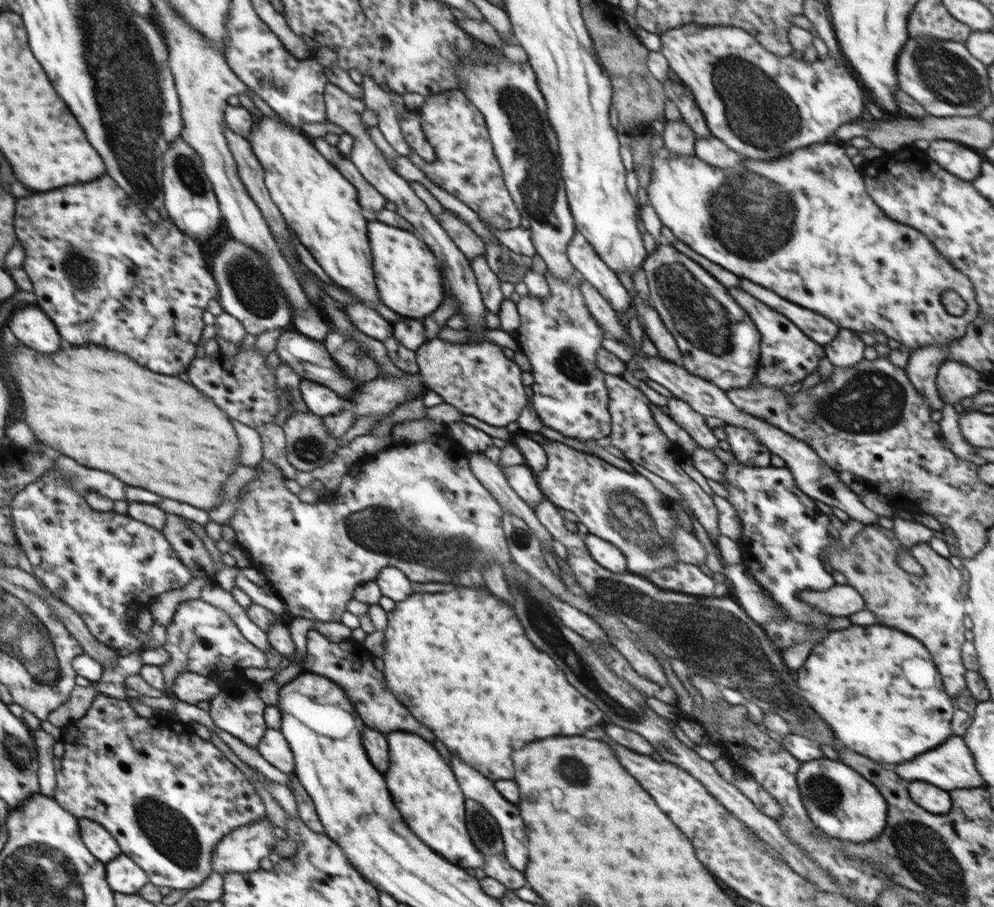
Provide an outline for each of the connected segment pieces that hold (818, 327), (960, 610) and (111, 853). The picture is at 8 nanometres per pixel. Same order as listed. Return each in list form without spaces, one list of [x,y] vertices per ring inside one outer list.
[[[740,278],[740,288],[750,292],[752,296],[756,296],[766,306],[770,306],[770,308],[778,310],[780,314],[784,314],[786,318],[790,318],[808,338],[818,344],[825,345],[832,342],[841,329],[825,316],[816,314],[813,310],[798,306],[789,300],[784,300],[778,294],[774,294],[772,290],[766,290],[754,282],[748,282],[748,278]]]
[[[878,523],[866,525],[852,541],[854,544],[849,548],[840,545],[837,547],[838,552],[830,555],[831,568],[842,572],[846,576],[847,585],[854,586],[862,594],[862,598],[866,600],[866,608],[876,614],[876,624],[890,626],[890,628],[902,630],[910,636],[916,636],[930,650],[932,660],[934,660],[938,672],[942,674],[946,692],[952,698],[962,694],[962,691],[967,689],[966,680],[964,679],[967,670],[961,657],[962,644],[966,640],[964,637],[964,632],[966,632],[966,627],[964,627],[964,606],[966,606],[967,595],[965,593],[966,584],[962,580],[960,569],[956,569],[947,558],[936,553],[927,542],[919,542],[912,548],[904,546],[904,549],[910,551],[920,563],[920,566],[924,569],[924,575],[920,578],[908,574],[897,563],[897,556],[903,545],[897,539],[893,529],[880,527]]]
[[[84,818],[79,821],[79,830],[82,832],[87,849],[100,859],[100,862],[106,864],[122,853],[122,848],[114,835],[101,824]]]

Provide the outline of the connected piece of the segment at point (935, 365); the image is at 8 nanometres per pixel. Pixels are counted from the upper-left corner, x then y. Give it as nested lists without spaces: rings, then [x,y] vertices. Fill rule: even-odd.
[[[931,344],[923,346],[909,355],[905,366],[906,376],[921,394],[931,410],[943,410],[945,405],[935,383],[939,366],[947,360],[945,350],[949,344]]]

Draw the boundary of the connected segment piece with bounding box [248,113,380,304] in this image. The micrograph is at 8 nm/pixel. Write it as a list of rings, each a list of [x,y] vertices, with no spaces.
[[[263,113],[260,123],[256,127],[253,126],[248,140],[265,170],[265,185],[271,199],[302,245],[310,251],[332,282],[354,294],[356,298],[360,298],[360,303],[376,304],[378,300],[380,304],[378,288],[376,288],[374,274],[372,274],[372,250],[368,242],[367,229],[369,221],[359,205],[356,187],[316,150],[308,136],[292,125],[288,126],[284,122],[278,122],[275,118],[270,118]]]

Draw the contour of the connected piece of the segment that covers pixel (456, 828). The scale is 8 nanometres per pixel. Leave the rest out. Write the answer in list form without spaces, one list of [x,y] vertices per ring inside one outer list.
[[[392,732],[386,738],[390,758],[386,784],[406,824],[424,844],[448,862],[463,869],[482,868],[483,854],[474,846],[466,826],[466,798],[450,766],[442,760],[438,750],[430,742],[424,742],[424,738],[416,734]]]

